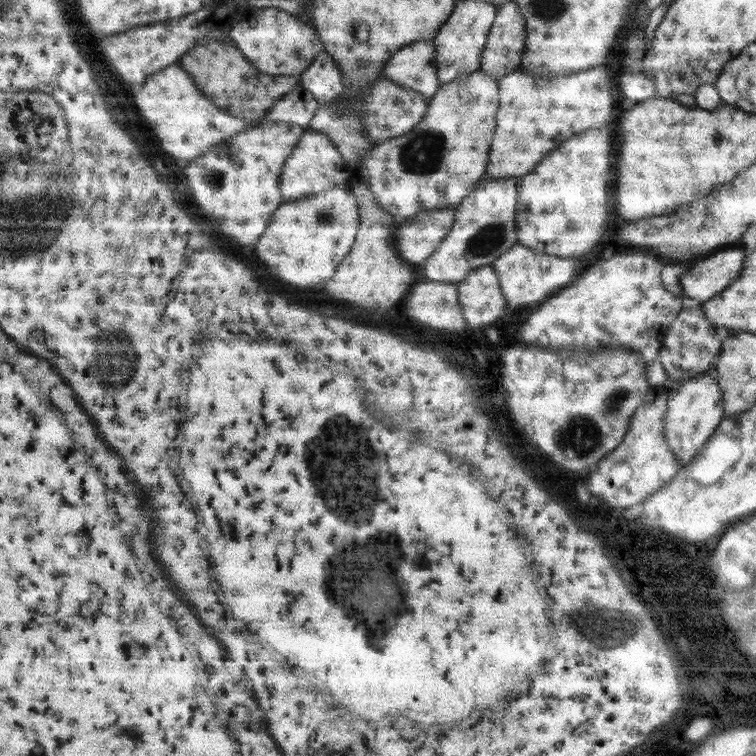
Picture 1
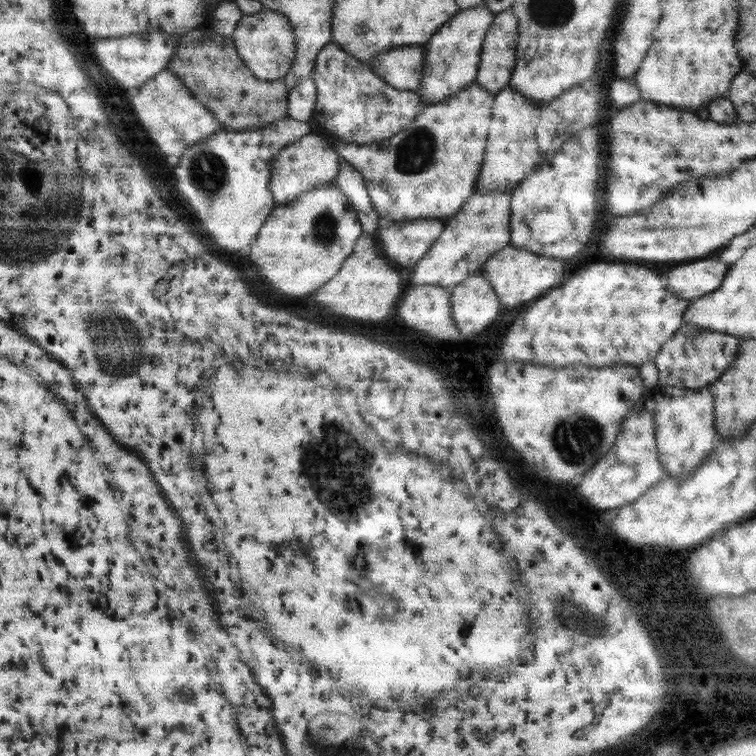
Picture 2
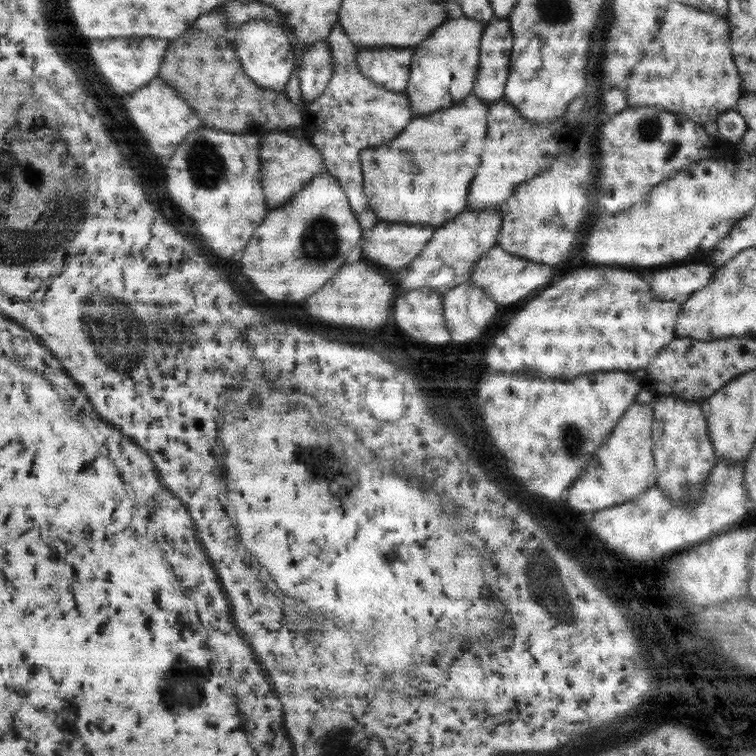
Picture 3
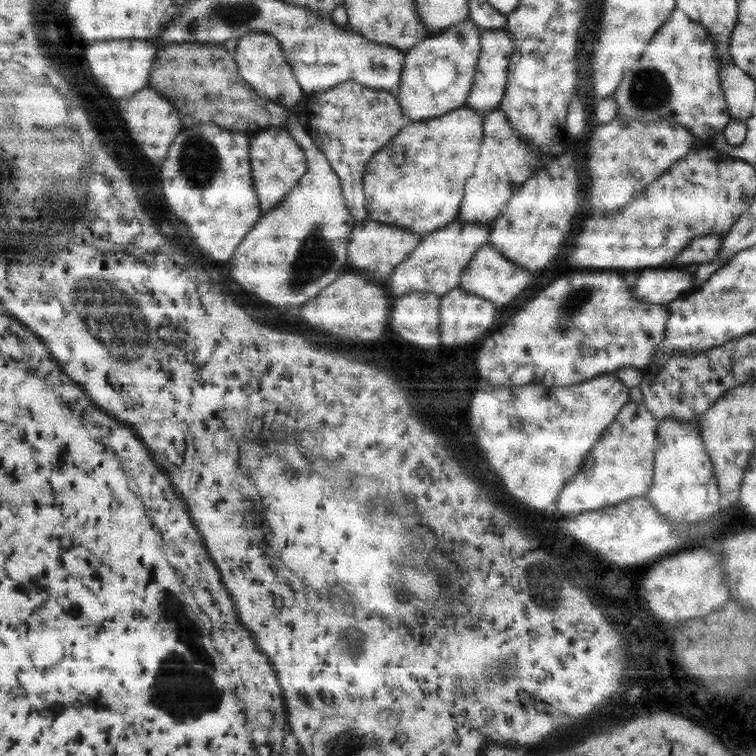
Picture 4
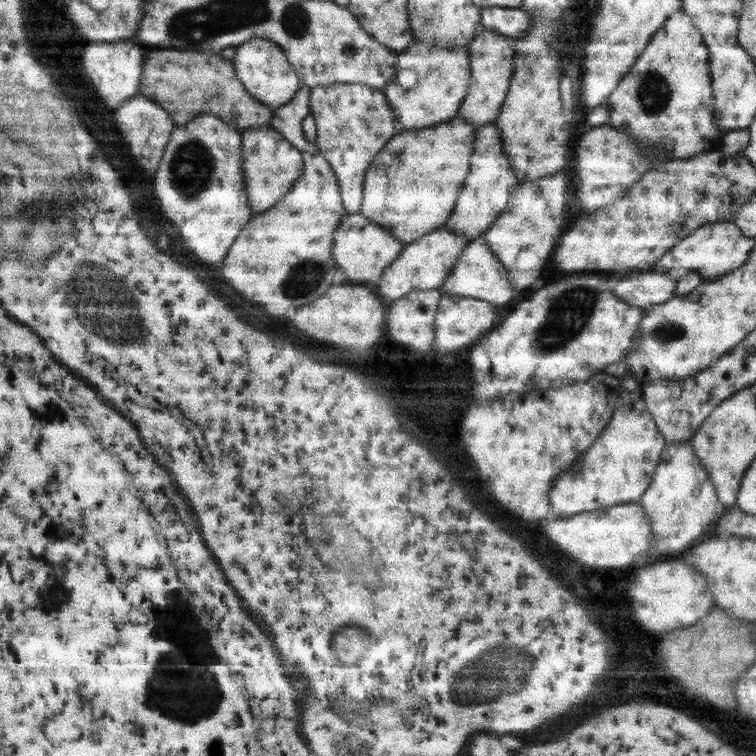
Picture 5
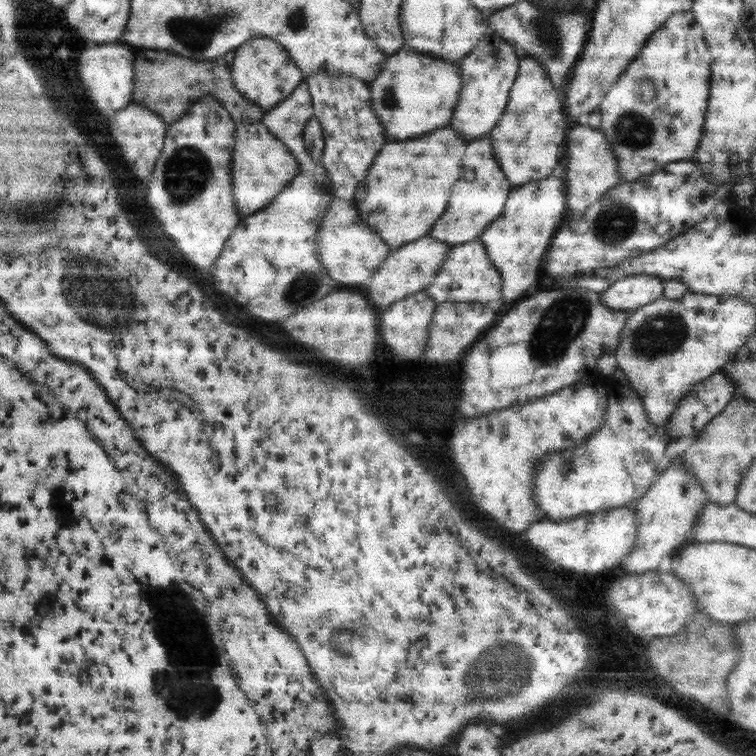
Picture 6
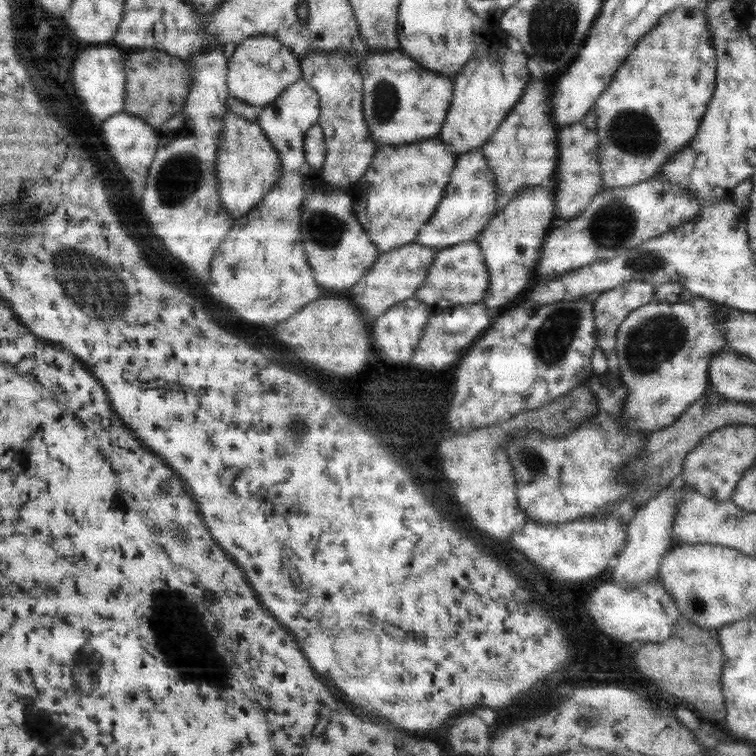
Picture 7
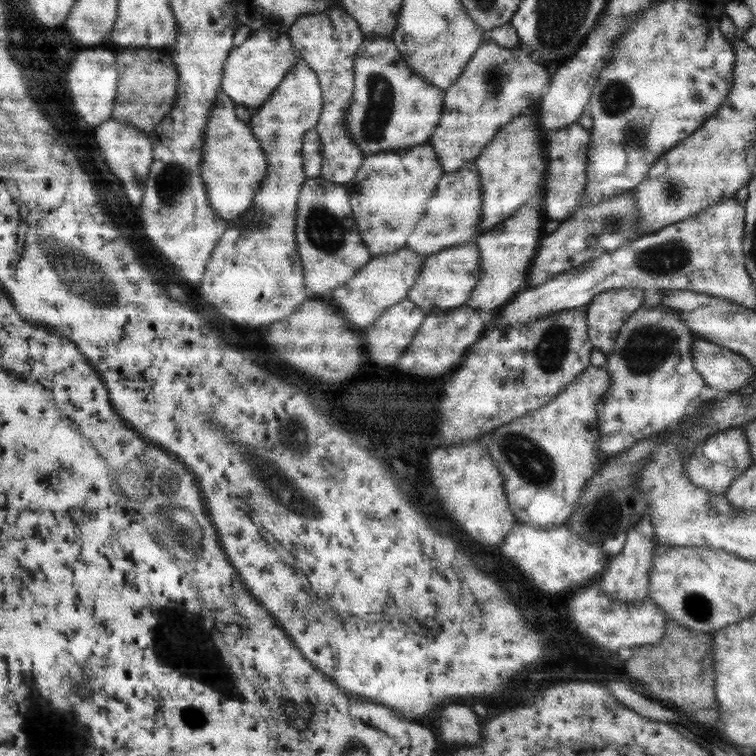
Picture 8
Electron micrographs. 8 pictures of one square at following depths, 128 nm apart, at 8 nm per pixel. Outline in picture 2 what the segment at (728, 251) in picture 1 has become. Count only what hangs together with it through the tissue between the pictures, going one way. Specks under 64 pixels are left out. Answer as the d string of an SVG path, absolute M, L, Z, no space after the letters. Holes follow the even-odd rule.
M703 258L676 264L662 274L662 278L672 295L689 302L713 292L723 280L727 269L728 264L718 258Z

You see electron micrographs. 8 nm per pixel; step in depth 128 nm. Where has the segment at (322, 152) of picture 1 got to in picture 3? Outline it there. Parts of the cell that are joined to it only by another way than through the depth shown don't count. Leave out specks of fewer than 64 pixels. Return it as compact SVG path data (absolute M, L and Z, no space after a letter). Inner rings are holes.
M283 130L267 131L259 138L260 183L269 208L280 207L316 174L326 172L319 151L305 138L289 136Z

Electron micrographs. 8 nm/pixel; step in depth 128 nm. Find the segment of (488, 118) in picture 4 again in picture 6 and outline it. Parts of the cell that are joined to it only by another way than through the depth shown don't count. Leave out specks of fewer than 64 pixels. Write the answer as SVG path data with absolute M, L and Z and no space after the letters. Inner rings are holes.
M483 135L465 146L461 156L459 180L451 188L451 196L446 209L437 218L435 226L427 236L444 242L447 245L458 245L462 242L477 241L486 226L496 220L502 212L507 195L513 188L505 178L503 171L495 164L491 152L490 136Z

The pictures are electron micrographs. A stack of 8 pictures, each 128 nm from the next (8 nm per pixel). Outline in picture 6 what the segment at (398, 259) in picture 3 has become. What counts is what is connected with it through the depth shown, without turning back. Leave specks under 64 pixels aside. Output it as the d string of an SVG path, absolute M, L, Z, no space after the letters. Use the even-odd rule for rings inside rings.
M332 197L330 205L318 220L317 250L319 250L319 262L325 268L327 276L334 282L339 282L341 286L357 286L357 284L365 286L378 266L387 258L388 246L378 234L363 226L365 223L352 203L340 198Z

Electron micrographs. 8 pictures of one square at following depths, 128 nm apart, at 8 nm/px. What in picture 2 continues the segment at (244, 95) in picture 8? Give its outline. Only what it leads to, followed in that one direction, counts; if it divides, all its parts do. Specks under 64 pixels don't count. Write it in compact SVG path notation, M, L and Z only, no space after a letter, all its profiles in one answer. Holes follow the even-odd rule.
M262 6L258 12L250 15L242 13L236 24L229 38L251 74L262 81L282 79L288 73L295 57L295 38L291 34L290 22L281 13Z

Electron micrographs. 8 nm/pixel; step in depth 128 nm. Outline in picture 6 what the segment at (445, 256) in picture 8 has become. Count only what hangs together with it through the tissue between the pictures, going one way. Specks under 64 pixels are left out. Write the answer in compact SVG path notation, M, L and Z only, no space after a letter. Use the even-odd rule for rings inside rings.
M479 240L450 245L439 270L424 290L433 304L443 302L502 302L501 279L497 269L487 258L483 243Z

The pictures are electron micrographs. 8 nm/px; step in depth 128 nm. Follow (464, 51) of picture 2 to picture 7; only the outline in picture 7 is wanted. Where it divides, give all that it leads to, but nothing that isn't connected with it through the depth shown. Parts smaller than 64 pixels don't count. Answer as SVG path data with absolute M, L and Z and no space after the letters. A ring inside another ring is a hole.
M367 49L365 59L357 65L362 78L362 115L367 130L376 146L417 142L438 134L444 121L453 91L453 81L443 75L425 70L398 49Z

